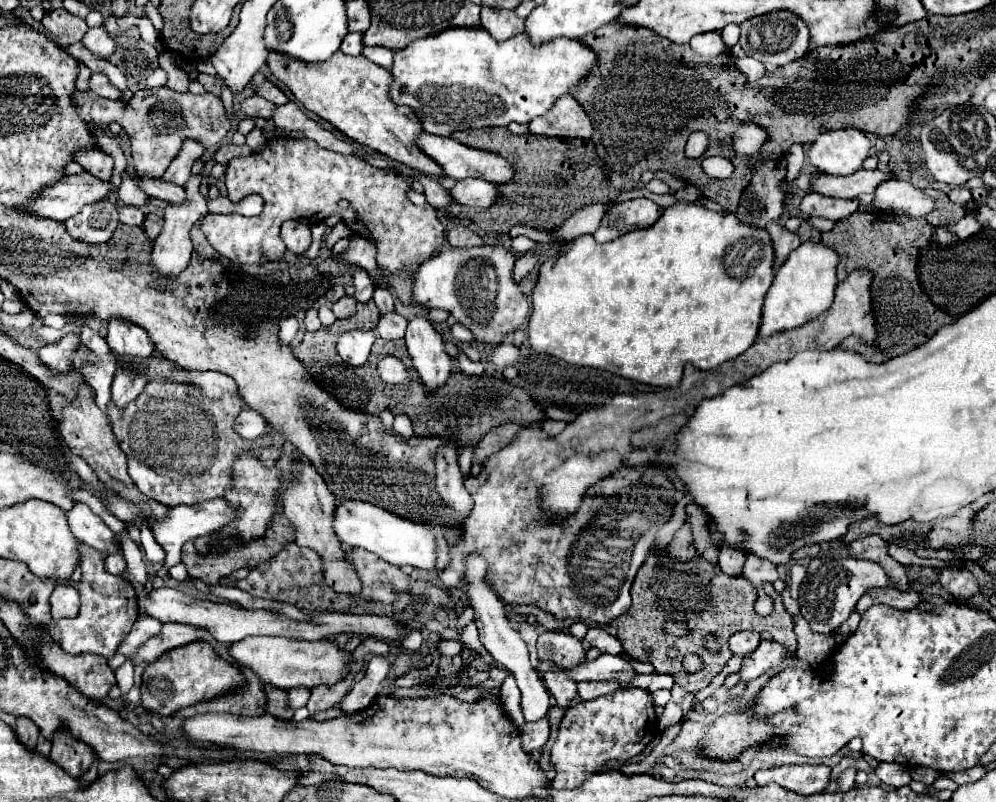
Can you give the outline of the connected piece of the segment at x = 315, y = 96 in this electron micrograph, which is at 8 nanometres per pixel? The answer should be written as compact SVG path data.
M269 51L267 65L271 73L291 89L295 99L301 101L301 105L307 111L329 121L349 139L367 145L373 151L379 151L389 159L395 159L411 169L443 177L441 169L437 169L437 165L433 165L433 161L429 161L425 153L413 149L413 137L417 133L423 133L423 129L421 123L417 123L417 117L413 117L413 111L409 107L399 107L393 101L389 101L391 73L387 69L375 65L363 55L351 57L341 51L337 51L333 57L321 63L305 63L285 53Z

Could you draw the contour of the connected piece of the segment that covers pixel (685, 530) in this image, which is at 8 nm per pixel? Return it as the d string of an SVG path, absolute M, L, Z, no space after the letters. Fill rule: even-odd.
M687 521L673 537L673 541L667 547L667 555L671 561L689 561L695 557L693 547L693 535L691 535L691 523Z

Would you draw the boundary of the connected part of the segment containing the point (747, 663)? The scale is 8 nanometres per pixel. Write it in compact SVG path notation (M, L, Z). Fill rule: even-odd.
M761 641L761 645L753 653L745 655L739 675L743 681L751 681L763 675L769 667L781 663L785 657L787 657L787 649L783 645L779 645L777 641Z

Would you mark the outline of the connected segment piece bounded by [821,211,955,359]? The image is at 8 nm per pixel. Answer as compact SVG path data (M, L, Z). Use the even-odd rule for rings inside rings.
M855 211L849 217L837 221L831 231L821 233L821 241L829 243L839 253L839 281L843 279L843 275L849 275L851 271L863 267L875 273L871 293L879 333L877 345L887 359L925 343L941 325L955 321L955 317L941 313L941 309L937 309L929 301L917 281L917 253L927 243L927 231L931 231L931 225L925 221L925 217L891 215L881 211Z

